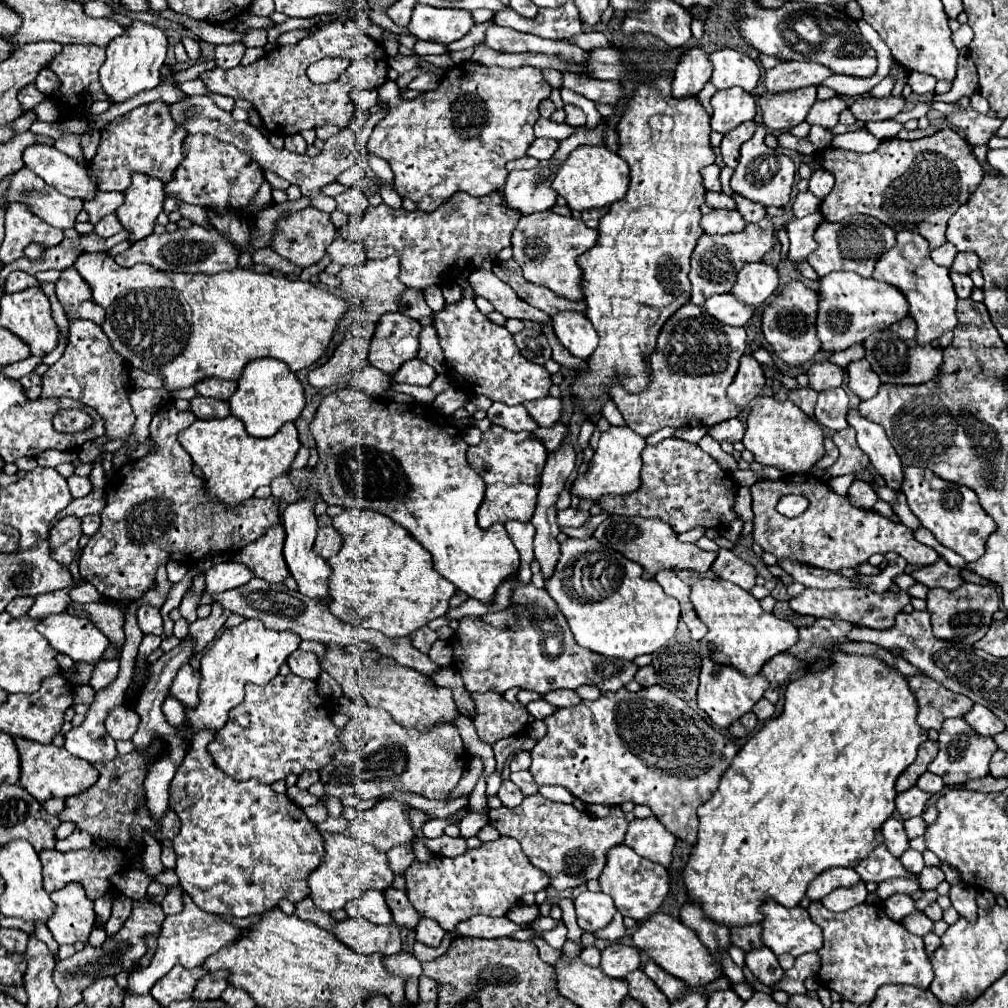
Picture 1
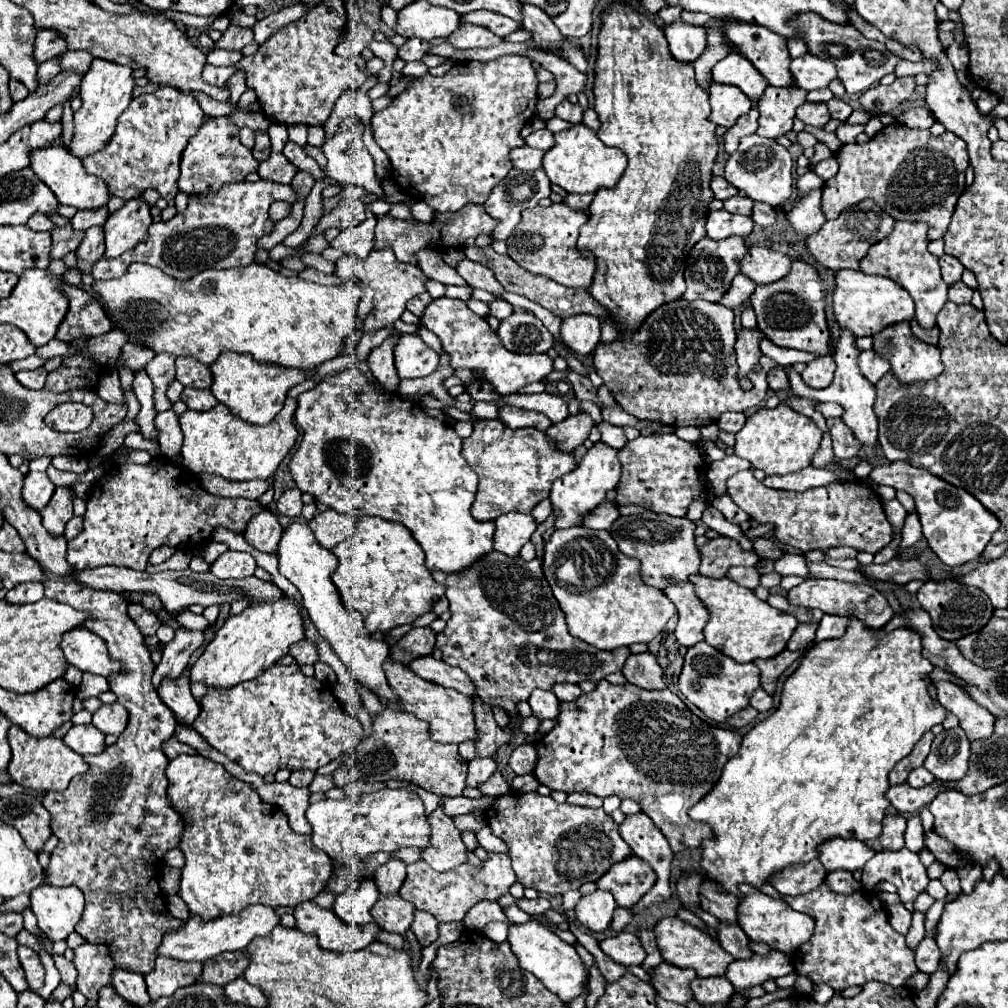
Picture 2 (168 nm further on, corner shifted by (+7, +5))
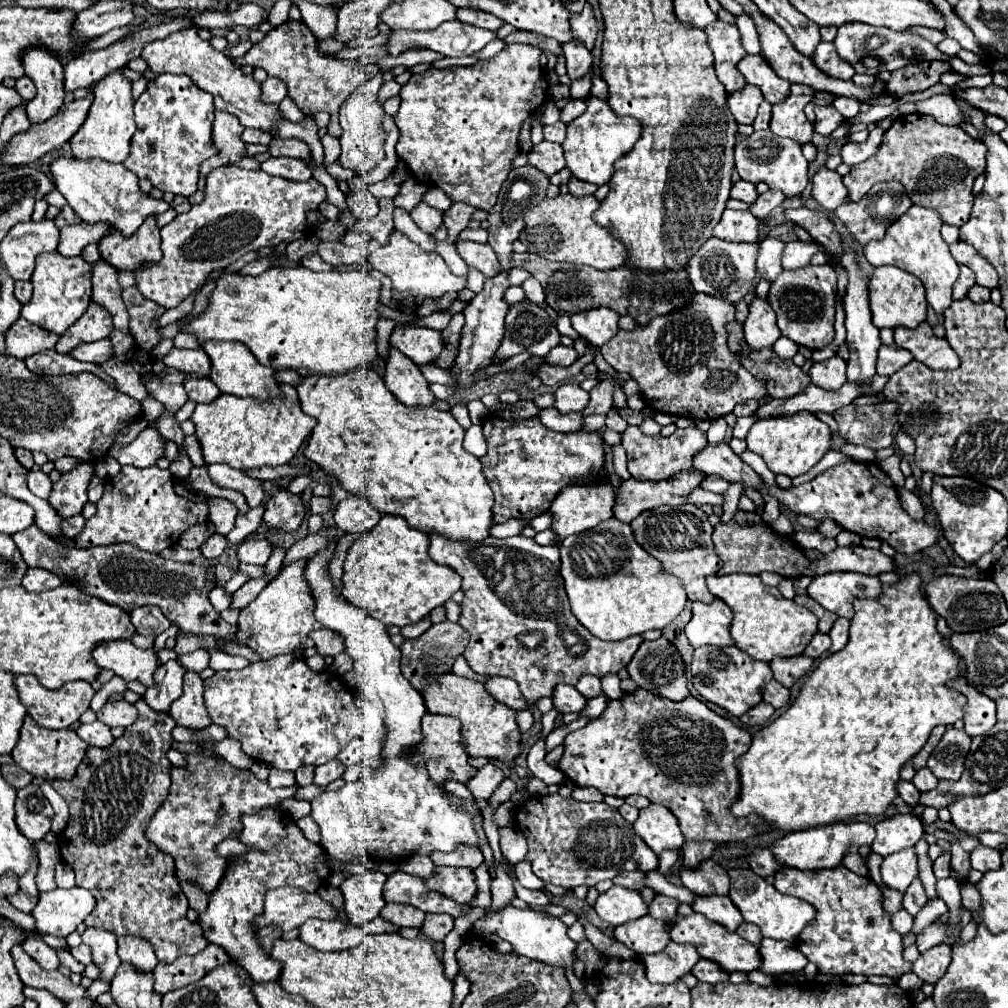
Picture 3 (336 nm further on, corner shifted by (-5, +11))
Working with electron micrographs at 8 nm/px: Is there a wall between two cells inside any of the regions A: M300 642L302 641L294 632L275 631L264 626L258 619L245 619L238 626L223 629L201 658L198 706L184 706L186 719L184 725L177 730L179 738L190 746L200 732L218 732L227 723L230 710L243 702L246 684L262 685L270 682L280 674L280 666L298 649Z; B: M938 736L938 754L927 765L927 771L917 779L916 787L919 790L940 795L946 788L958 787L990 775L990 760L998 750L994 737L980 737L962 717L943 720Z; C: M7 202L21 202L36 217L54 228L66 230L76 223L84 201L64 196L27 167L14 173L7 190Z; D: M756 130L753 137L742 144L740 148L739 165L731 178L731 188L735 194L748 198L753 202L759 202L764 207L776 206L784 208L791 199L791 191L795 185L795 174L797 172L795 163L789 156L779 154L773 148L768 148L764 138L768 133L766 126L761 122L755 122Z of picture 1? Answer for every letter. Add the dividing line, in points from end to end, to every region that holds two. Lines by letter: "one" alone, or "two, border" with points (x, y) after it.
A: one
B: two, border (927, 771), (937, 774), (947, 787)
C: one
D: one

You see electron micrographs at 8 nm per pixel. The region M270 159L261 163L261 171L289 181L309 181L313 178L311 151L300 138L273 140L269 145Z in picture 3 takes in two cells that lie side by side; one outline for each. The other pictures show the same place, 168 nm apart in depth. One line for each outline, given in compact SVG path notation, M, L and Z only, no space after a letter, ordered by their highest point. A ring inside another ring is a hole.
M297 137L279 140L274 139L270 142L269 154L272 157L294 157L295 159L303 159L304 161L310 161L311 157L308 144Z
M270 157L261 163L261 171L289 181L309 181L313 178L313 167L310 161L294 157Z

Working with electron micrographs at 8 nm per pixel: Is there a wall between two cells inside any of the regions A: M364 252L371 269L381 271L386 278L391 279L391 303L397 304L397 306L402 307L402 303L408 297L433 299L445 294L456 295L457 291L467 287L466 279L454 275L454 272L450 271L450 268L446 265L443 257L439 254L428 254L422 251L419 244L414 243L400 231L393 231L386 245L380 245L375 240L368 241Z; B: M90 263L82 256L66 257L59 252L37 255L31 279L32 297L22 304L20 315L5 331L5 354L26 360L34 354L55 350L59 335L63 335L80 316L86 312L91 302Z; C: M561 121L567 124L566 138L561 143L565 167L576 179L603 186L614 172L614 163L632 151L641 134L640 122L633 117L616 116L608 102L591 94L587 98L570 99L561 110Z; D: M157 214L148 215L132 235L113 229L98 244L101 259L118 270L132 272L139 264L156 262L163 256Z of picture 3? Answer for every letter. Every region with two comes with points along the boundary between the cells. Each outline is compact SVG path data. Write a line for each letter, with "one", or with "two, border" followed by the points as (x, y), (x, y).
A: one
B: two, border (21, 317), (40, 326), (58, 335)
C: two, border (587, 98), (586, 107), (583, 112), (567, 124)
D: one

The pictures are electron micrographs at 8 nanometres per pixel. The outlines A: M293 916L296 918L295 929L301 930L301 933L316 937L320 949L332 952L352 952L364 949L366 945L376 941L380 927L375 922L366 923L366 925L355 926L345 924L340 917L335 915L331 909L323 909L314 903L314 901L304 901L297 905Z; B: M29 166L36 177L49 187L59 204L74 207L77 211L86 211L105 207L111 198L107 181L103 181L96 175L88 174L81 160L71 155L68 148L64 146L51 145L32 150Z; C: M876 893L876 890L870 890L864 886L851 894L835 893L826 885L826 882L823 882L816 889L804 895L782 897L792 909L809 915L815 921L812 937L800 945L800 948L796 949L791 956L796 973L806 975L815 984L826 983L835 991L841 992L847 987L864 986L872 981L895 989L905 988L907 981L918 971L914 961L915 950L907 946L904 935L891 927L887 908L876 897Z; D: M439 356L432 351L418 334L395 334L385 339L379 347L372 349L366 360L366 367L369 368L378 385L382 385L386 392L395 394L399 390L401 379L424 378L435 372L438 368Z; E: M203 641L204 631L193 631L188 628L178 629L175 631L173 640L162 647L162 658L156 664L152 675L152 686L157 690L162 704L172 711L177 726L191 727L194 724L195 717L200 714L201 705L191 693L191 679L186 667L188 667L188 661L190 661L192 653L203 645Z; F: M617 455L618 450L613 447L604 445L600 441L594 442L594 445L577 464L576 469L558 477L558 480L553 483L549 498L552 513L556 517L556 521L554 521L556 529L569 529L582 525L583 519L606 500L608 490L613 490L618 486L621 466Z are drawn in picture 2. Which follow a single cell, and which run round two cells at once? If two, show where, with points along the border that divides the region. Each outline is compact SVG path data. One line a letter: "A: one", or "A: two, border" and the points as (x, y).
A: one
B: one
C: one
D: two, border (399, 334), (393, 345), (393, 358), (396, 372), (401, 378)
E: two, border (187, 673), (182, 673), (175, 678), (165, 679), (157, 689)
F: one

